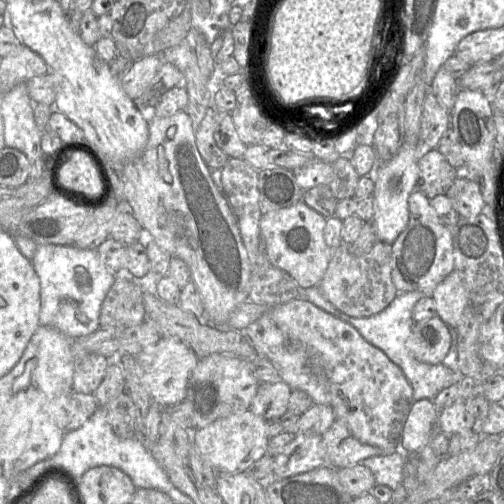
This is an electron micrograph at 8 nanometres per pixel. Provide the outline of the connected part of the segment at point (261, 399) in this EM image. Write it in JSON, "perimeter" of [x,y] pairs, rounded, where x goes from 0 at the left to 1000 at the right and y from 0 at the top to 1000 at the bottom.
{"perimeter":[[[565,758],[516,760],[496,813],[526,835],[558,831],[573,813],[577,782]]]}

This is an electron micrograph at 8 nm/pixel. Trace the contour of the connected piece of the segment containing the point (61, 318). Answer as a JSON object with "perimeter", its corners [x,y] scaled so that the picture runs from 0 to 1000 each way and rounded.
{"perimeter":[[[75,484],[60,518],[79,558],[79,645],[109,651],[143,677],[190,659],[198,651],[196,627],[204,595],[230,550],[204,522],[192,496],[161,494],[147,486]]]}

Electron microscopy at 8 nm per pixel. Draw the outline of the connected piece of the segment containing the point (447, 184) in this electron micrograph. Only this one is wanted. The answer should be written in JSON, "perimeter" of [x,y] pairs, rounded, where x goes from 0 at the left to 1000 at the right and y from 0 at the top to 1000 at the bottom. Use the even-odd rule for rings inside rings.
{"perimeter":[[[867,296],[829,317],[827,373],[851,395],[887,385],[905,355],[905,333]]]}

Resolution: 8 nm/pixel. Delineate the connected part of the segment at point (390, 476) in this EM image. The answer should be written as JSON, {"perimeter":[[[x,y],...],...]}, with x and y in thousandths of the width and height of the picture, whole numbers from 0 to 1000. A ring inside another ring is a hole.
{"perimeter":[[[790,887],[788,897],[736,907],[716,921],[736,933],[746,962],[764,962],[784,972],[798,962],[806,907],[813,899]]]}

